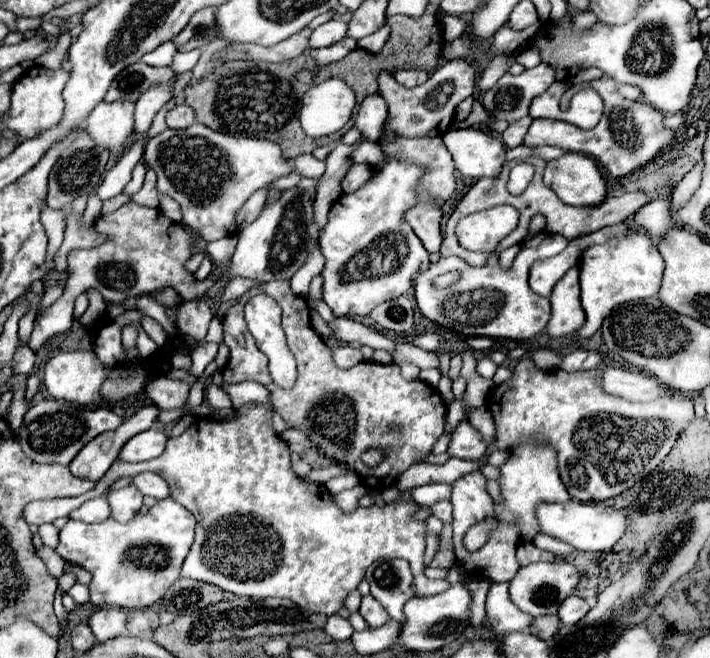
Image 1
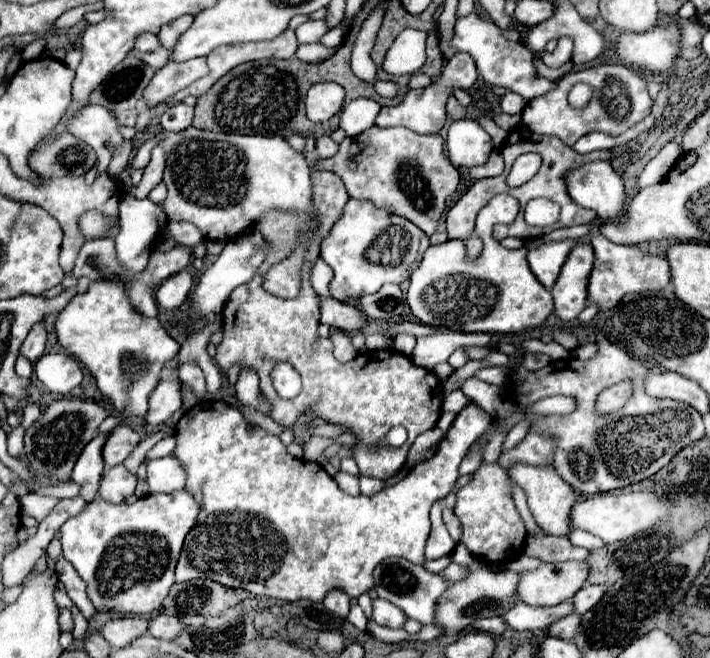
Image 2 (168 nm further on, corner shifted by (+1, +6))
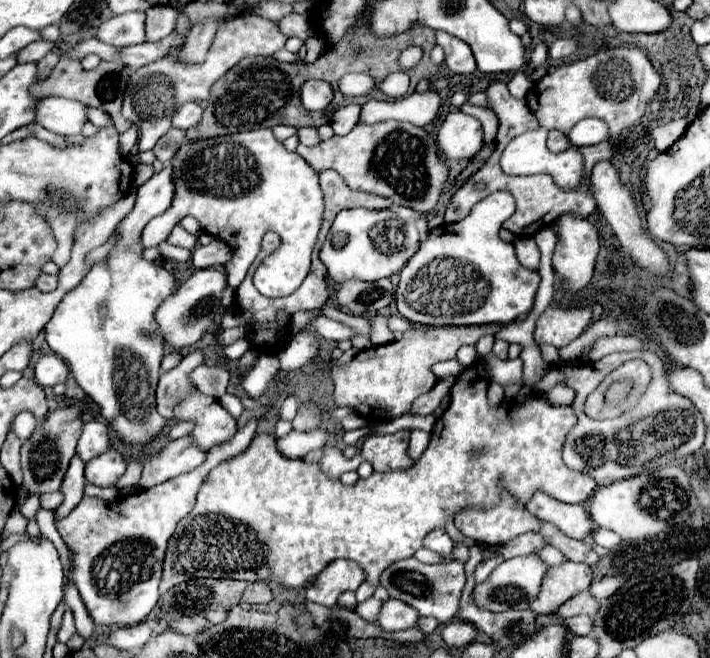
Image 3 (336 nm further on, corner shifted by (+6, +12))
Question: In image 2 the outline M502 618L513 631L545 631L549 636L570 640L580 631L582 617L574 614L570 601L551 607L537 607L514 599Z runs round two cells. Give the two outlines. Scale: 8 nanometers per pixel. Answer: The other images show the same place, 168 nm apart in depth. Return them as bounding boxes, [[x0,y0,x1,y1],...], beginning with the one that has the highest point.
[[502,599,573,632],[546,614,582,640]]

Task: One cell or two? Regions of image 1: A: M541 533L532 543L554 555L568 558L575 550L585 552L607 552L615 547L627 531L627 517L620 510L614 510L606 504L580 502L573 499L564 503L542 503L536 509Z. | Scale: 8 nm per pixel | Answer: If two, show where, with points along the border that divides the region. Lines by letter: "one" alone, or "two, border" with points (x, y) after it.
A: two, border (541, 533), (543, 532), (569, 543), (575, 549)

